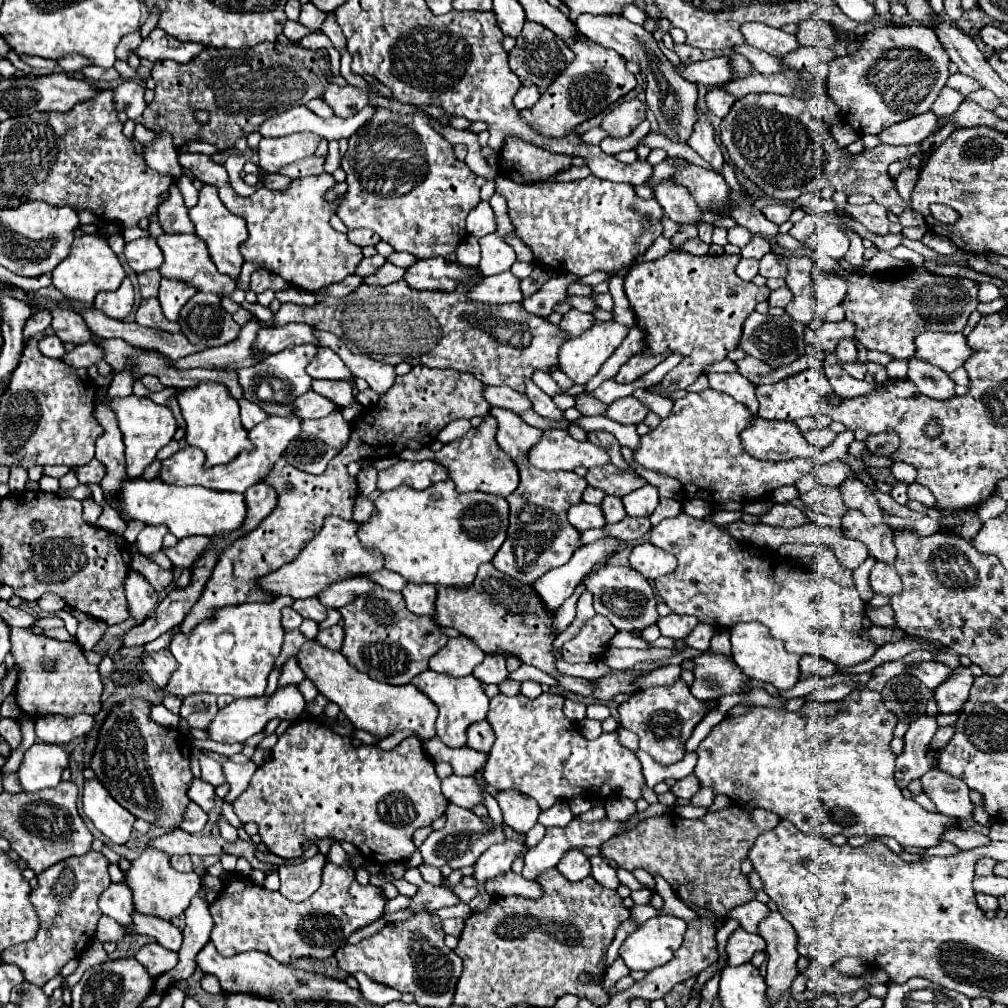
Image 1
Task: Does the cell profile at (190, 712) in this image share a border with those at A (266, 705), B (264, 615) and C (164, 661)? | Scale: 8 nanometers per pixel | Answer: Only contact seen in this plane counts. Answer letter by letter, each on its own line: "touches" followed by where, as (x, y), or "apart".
A: touches (212, 719)
B: touches (201, 692)
C: apart

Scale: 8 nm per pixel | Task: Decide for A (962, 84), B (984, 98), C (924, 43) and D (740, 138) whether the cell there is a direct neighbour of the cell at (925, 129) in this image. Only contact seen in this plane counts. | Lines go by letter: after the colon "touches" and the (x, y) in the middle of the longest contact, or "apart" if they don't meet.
A: apart
B: apart
C: touches (904, 119)
D: touches (899, 145)

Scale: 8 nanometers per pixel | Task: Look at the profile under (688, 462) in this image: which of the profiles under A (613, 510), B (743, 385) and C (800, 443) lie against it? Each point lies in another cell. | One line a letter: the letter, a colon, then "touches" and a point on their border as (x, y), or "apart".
A: apart
B: touches (733, 399)
C: touches (762, 459)

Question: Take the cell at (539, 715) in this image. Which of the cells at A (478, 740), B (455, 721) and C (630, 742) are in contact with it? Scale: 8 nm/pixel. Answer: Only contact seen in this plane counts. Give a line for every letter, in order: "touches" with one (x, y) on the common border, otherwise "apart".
A: touches (493, 733)
B: touches (488, 708)
C: touches (622, 745)

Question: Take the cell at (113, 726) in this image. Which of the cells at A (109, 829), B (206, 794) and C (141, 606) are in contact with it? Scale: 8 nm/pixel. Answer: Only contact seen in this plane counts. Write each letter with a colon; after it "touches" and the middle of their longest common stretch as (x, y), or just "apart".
A: touches (115, 799)
B: touches (188, 789)
C: apart

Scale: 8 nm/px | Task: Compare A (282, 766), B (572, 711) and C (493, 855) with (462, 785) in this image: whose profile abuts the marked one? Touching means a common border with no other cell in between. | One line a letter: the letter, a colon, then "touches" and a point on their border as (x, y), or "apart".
A: touches (443, 792)
B: apart
C: apart

